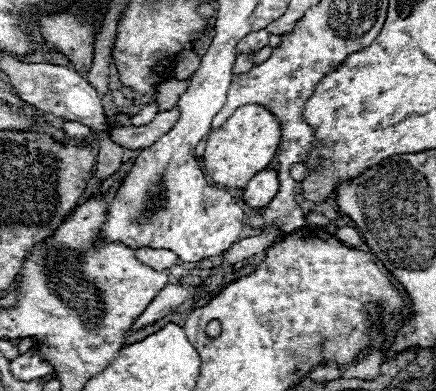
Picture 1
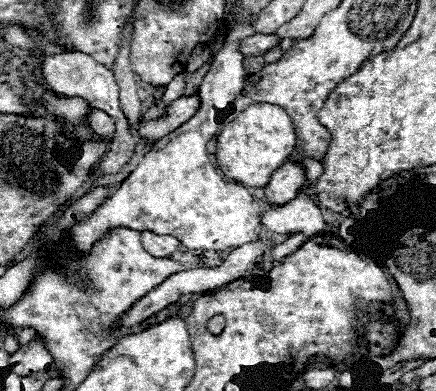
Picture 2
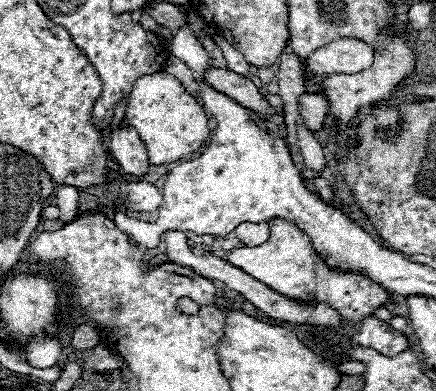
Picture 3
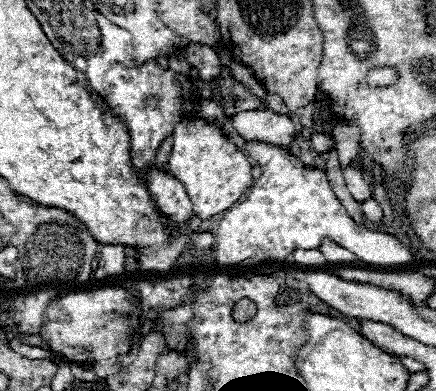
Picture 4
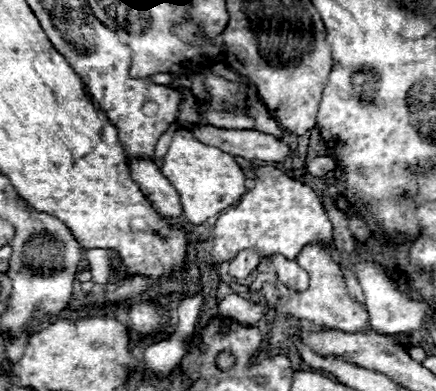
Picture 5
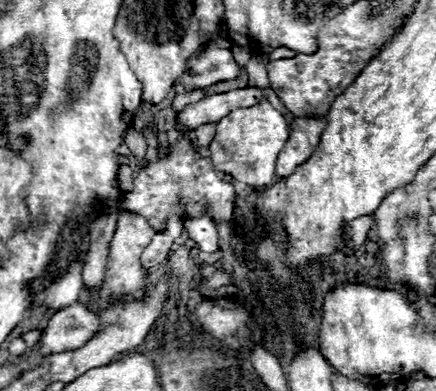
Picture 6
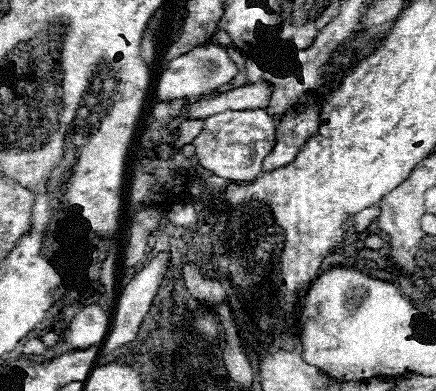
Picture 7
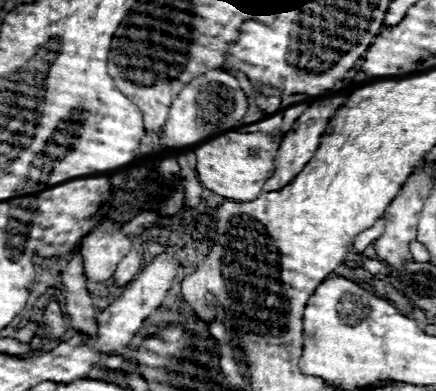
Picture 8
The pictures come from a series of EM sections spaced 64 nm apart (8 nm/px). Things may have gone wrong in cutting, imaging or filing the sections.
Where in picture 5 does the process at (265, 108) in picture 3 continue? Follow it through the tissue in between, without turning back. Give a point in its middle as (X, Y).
(251, 145)

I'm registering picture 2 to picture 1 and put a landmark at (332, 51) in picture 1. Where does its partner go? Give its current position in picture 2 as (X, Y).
(351, 53)

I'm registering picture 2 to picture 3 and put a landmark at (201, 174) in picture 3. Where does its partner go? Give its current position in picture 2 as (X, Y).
(218, 196)

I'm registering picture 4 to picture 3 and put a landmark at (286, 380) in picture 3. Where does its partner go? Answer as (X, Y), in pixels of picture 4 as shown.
(354, 375)

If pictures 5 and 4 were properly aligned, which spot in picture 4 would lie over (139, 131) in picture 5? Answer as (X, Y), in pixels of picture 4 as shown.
(144, 128)

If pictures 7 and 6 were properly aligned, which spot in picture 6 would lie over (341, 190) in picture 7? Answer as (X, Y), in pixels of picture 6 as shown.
(347, 193)

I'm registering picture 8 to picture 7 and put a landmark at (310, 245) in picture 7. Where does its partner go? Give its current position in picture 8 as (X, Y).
(306, 265)

